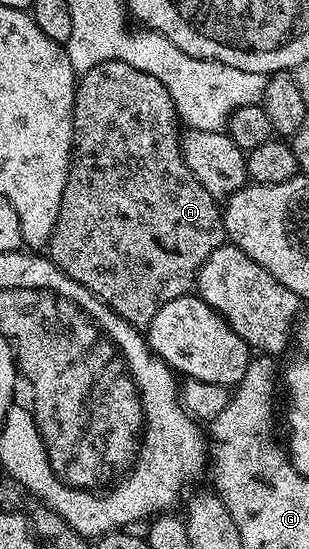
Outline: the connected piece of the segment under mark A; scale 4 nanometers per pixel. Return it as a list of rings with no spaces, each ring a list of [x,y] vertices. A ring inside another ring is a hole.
[[[112,60],[103,62],[91,70],[80,73],[77,82],[77,93],[73,99],[73,151],[69,162],[69,173],[63,190],[63,202],[59,206],[59,218],[55,222],[53,236],[47,245],[47,255],[59,270],[63,270],[65,276],[70,276],[79,286],[91,290],[91,294],[98,296],[105,305],[119,318],[126,320],[138,330],[148,329],[151,318],[167,306],[175,298],[186,295],[194,287],[197,279],[197,271],[207,262],[211,250],[226,243],[225,222],[219,201],[191,174],[187,162],[181,153],[181,142],[179,139],[179,117],[175,110],[175,102],[171,94],[167,94],[167,86],[159,82],[151,74],[143,70],[135,70],[135,66],[127,66],[127,62]]]

